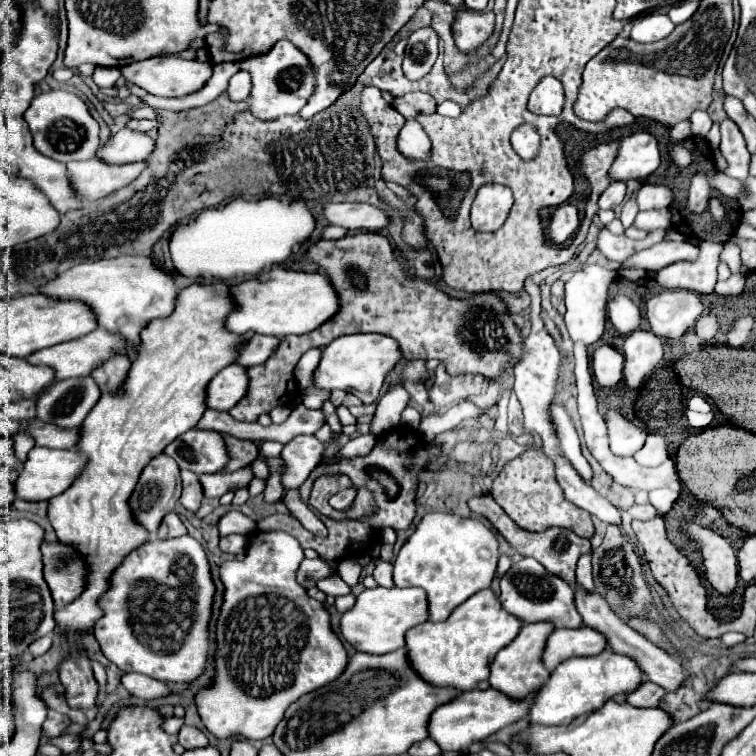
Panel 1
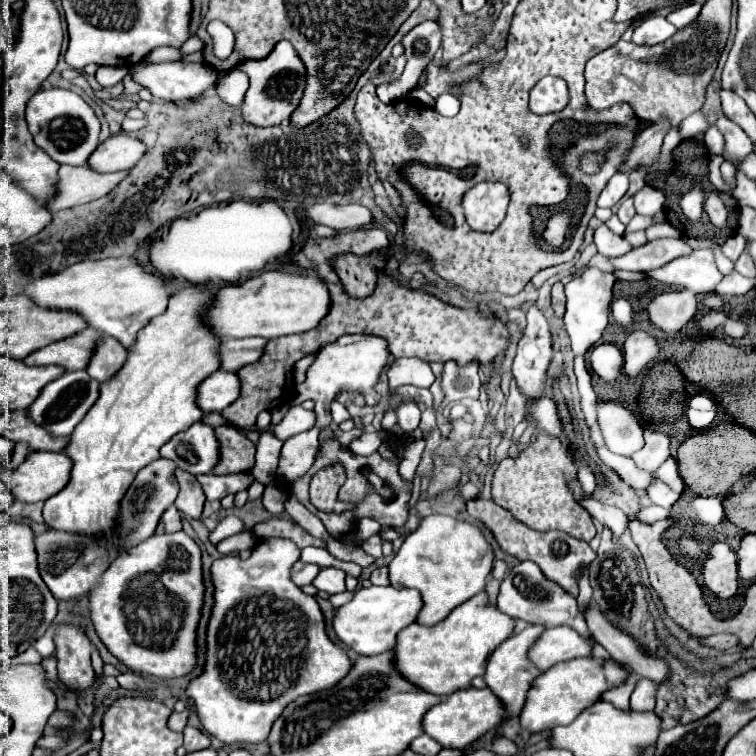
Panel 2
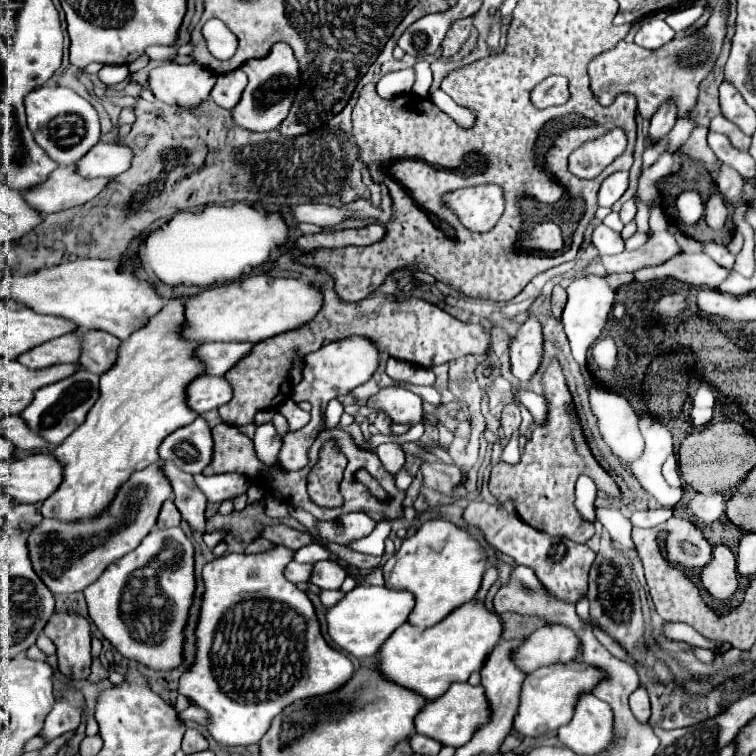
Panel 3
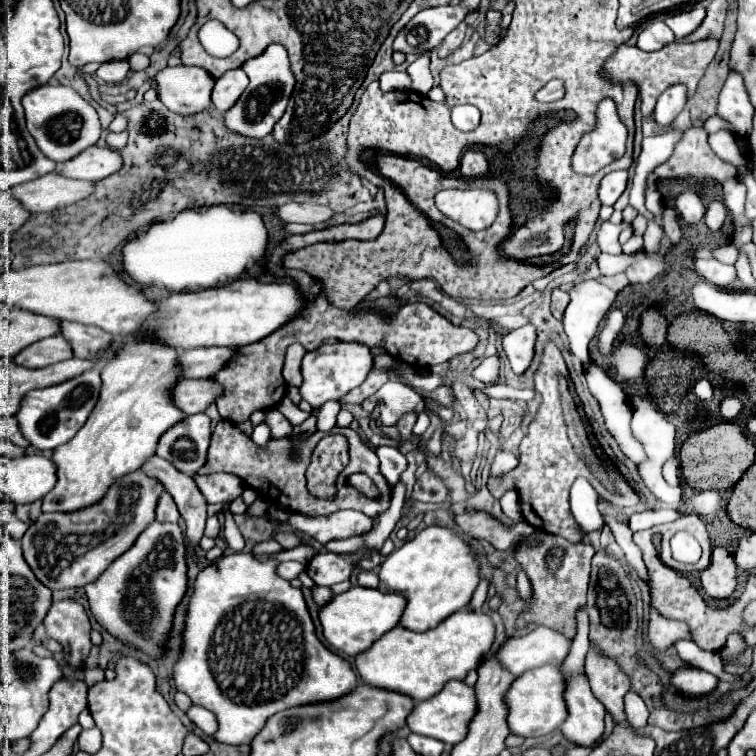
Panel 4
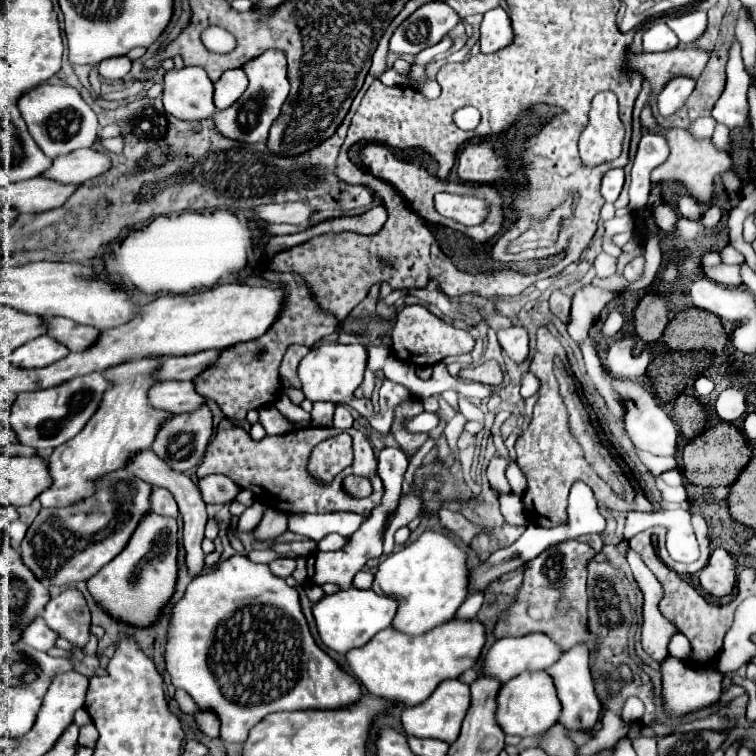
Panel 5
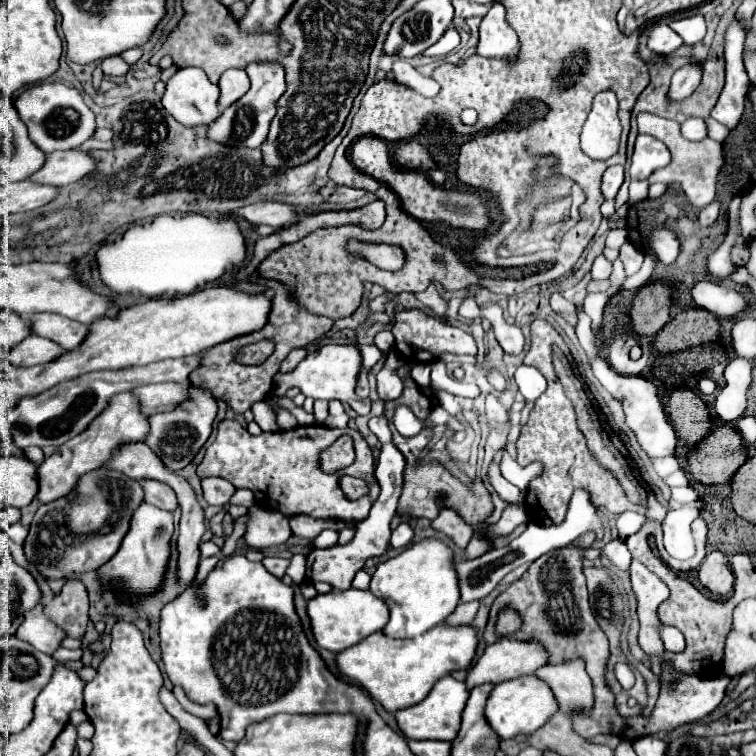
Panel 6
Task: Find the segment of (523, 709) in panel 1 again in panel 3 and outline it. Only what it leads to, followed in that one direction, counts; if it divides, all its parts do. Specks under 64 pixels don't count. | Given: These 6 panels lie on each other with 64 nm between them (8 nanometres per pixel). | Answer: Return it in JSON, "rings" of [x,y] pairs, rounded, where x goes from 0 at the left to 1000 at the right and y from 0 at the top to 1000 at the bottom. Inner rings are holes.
{"rings":[[[601,902],[595,910],[577,926],[563,929],[561,939],[556,939],[548,950],[548,963],[550,968],[579,979],[587,987],[606,989],[608,984],[616,984],[627,966],[646,955],[646,929],[640,923],[638,907],[622,907],[619,902]]]}

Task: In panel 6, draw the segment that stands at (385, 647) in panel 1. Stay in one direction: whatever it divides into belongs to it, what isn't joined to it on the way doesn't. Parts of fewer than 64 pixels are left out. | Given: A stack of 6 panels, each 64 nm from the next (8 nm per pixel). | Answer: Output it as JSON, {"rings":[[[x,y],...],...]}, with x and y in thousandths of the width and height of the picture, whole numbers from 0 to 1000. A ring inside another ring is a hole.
{"rings":[[[460,778],[455,783],[437,780],[434,786],[421,786],[413,794],[407,794],[405,810],[410,817],[418,852],[437,862],[452,862],[455,857],[468,854],[492,836],[505,833],[508,825],[513,823],[513,802],[503,791],[492,788],[492,783],[471,778]]]}

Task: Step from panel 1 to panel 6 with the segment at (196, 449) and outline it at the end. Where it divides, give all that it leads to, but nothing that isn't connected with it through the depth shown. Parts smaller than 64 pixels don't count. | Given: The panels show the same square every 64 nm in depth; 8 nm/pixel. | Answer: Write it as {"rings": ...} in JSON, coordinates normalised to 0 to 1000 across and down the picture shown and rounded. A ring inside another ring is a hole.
{"rings":[[[251,503],[246,505],[246,513],[249,526],[241,534],[235,534],[230,542],[209,545],[196,553],[198,571],[190,585],[201,593],[201,598],[206,598],[206,603],[212,603],[212,608],[217,608],[217,616],[222,622],[238,622],[254,611],[254,606],[275,582],[280,571],[280,558],[288,545],[286,526],[280,524],[280,519],[275,519],[275,513],[259,513],[257,508],[251,508]]]}

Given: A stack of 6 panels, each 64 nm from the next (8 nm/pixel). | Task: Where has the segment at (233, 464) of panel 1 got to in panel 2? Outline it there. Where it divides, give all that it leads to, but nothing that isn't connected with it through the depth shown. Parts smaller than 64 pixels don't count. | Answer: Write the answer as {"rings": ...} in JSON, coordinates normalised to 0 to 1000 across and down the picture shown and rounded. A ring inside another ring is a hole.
{"rings":[[[307,563],[283,566],[286,579],[291,585],[291,608],[280,619],[280,627],[310,627],[310,624],[331,624],[336,619],[336,587]]]}

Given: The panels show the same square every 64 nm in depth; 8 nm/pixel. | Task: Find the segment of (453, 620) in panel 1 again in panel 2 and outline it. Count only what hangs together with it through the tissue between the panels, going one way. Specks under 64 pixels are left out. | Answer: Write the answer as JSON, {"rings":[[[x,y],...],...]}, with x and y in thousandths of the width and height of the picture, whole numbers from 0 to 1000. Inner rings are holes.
{"rings":[[[643,783],[630,786],[624,794],[601,804],[601,810],[577,828],[542,825],[524,841],[521,884],[534,892],[542,905],[556,907],[561,915],[590,921],[606,910],[619,910],[627,894],[638,894],[646,868],[653,857],[677,839],[680,820],[646,799]]]}

